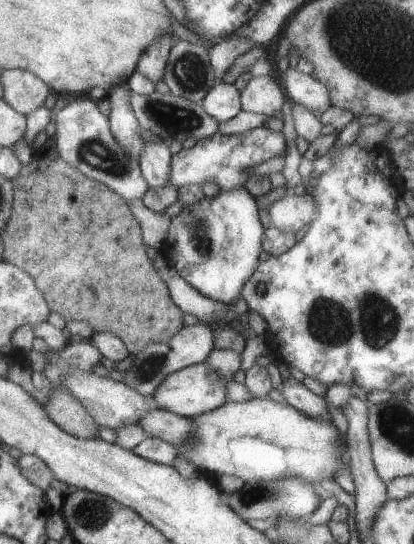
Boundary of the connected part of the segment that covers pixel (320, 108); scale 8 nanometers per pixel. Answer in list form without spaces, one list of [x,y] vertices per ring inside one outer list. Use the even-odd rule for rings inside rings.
[[[288,67],[283,78],[284,88],[293,103],[303,105],[317,114],[324,113],[332,106],[326,85],[312,74],[303,73],[296,67]]]

